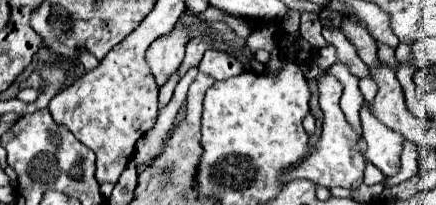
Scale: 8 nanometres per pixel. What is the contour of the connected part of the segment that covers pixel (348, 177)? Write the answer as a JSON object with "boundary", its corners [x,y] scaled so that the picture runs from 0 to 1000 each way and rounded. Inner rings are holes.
{"boundary":[[[734,366],[725,395],[729,395],[729,463],[734,463],[734,532],[743,551],[739,659],[725,698],[725,727],[716,746],[706,746],[706,766],[697,766],[683,805],[674,805],[656,844],[647,844],[647,883],[661,893],[674,873],[706,873],[706,883],[720,883],[720,902],[752,912],[752,922],[757,912],[817,922],[821,902],[830,902],[839,776],[830,766],[830,746],[835,746],[830,678],[817,668],[817,649],[807,639],[807,620],[798,610],[784,532],[780,532],[780,473],[784,473],[789,424],[766,366]]]}

